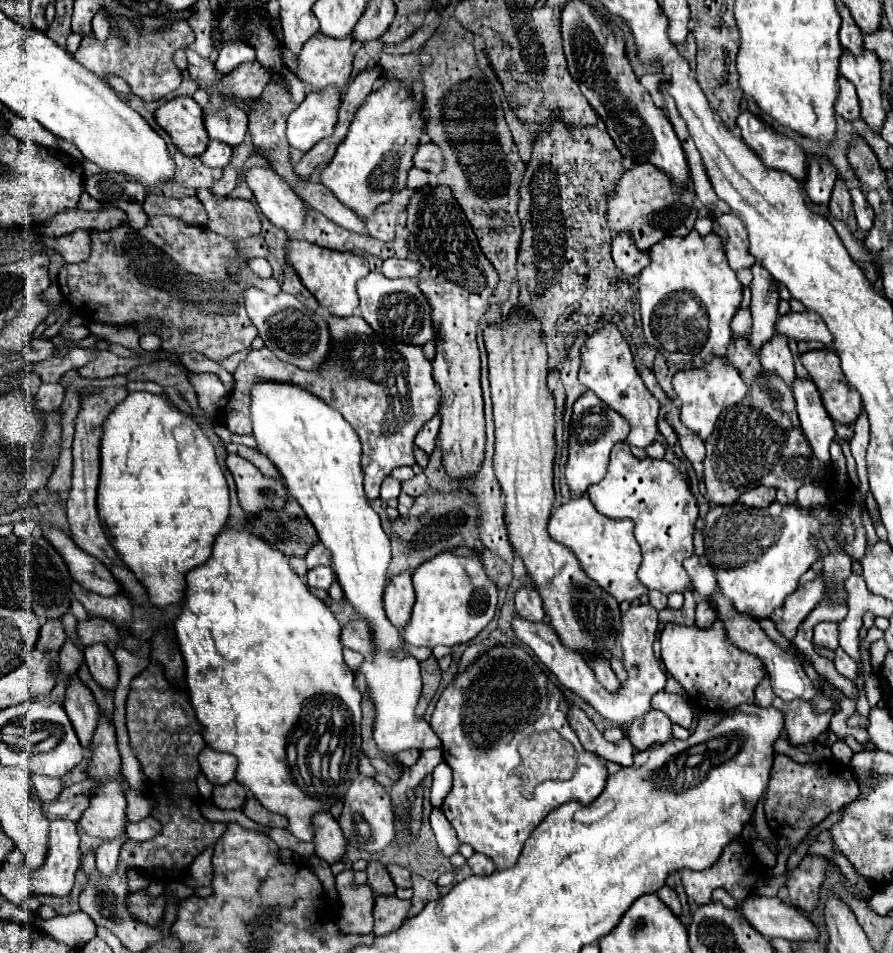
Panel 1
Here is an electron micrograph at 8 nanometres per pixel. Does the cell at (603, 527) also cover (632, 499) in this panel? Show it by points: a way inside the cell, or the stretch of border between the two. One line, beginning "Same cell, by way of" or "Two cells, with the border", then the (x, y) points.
Two cells, with the border (587, 495), (591, 499), (591, 502), (594, 504), (594, 507), (602, 515), (608, 516), (610, 519), (631, 519), (634, 524), (634, 535), (640, 547)

